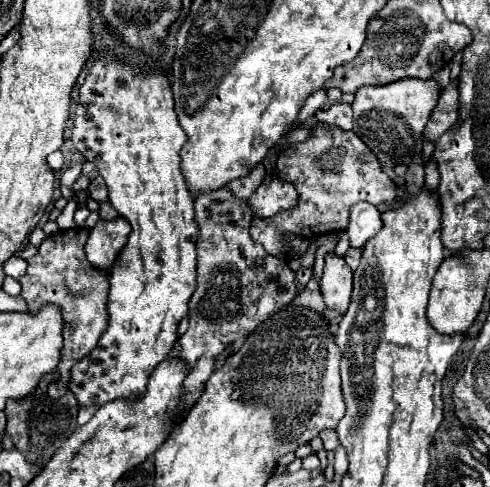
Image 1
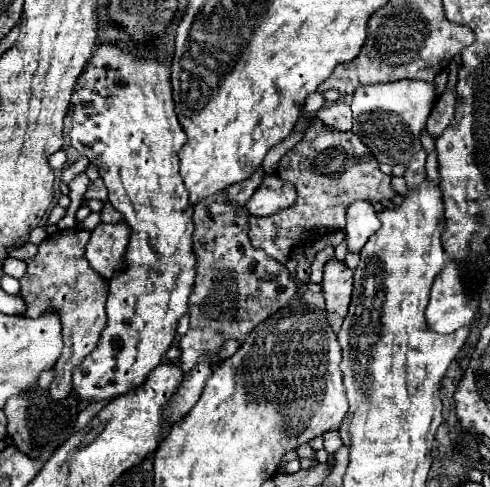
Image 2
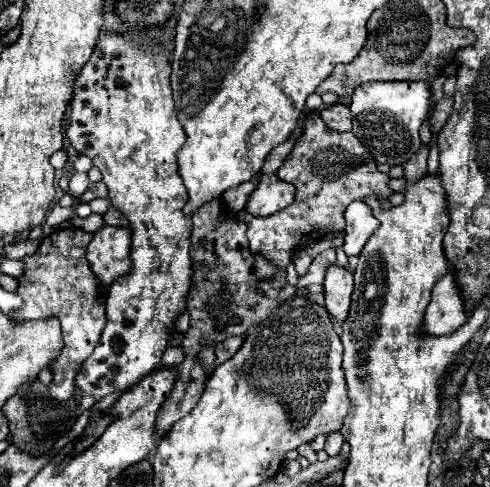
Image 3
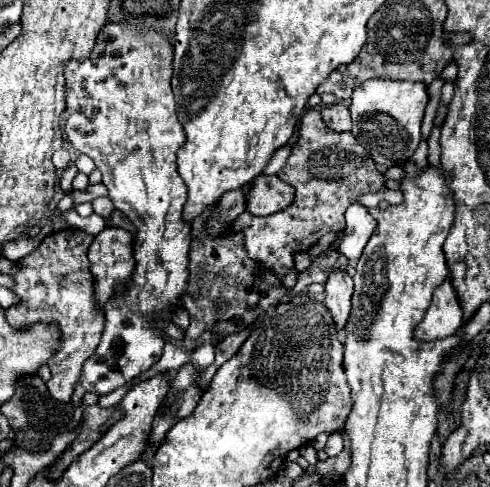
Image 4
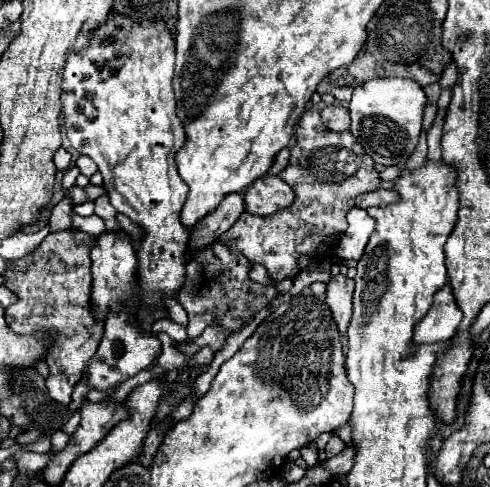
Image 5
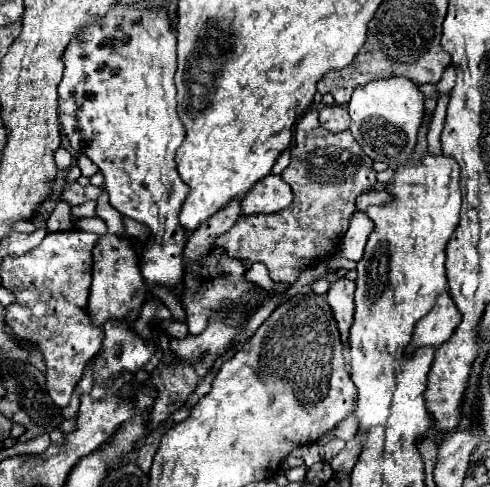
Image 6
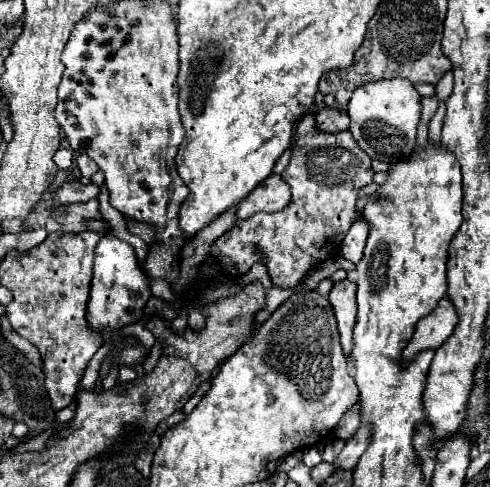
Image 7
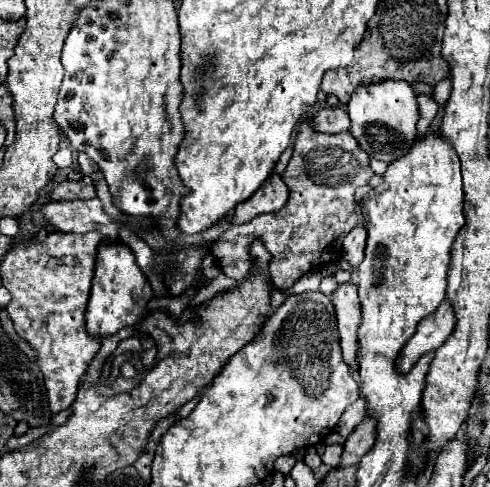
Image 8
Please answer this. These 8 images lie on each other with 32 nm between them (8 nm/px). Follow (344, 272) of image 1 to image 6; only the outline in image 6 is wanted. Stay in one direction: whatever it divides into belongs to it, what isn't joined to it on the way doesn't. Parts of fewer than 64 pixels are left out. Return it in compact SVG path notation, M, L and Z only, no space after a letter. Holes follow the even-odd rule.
M340 278L330 286L330 290L326 294L328 304L332 306L334 318L338 322L338 330L340 330L344 346L348 346L348 332L350 332L352 316L354 316L354 290L356 290L356 286L352 280Z

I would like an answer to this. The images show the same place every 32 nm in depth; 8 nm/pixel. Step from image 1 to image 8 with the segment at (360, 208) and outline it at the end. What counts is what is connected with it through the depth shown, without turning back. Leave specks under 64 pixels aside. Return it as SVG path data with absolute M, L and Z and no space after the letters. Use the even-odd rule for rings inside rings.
M358 226L344 238L344 260L352 266L358 266L364 260L364 248L366 248L366 228Z

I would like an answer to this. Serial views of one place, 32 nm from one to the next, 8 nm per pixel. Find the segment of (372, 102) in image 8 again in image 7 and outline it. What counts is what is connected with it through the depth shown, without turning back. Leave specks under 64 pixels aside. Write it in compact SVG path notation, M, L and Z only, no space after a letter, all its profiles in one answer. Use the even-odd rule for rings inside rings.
M404 78L368 82L352 92L348 102L350 132L358 146L368 154L388 154L396 158L406 158L416 146L416 126L420 120L420 96L412 82Z

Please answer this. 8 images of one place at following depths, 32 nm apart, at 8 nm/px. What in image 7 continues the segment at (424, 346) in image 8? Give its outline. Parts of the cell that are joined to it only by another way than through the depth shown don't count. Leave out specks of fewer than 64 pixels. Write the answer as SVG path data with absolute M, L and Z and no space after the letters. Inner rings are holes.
M442 298L436 310L416 324L416 332L402 352L404 366L408 366L414 360L414 356L418 356L422 350L440 348L440 344L444 344L448 336L454 332L456 322L458 322L458 314L452 302L448 298Z

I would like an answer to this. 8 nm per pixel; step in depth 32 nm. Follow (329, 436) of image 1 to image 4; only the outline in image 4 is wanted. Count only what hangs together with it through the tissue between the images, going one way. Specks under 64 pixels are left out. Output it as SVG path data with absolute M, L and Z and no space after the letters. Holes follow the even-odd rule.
M338 432L330 434L330 438L328 438L328 444L326 444L324 452L326 452L328 456L336 456L336 454L340 454L340 452L342 452L342 448L344 448L344 444L342 444L342 436L340 436Z

